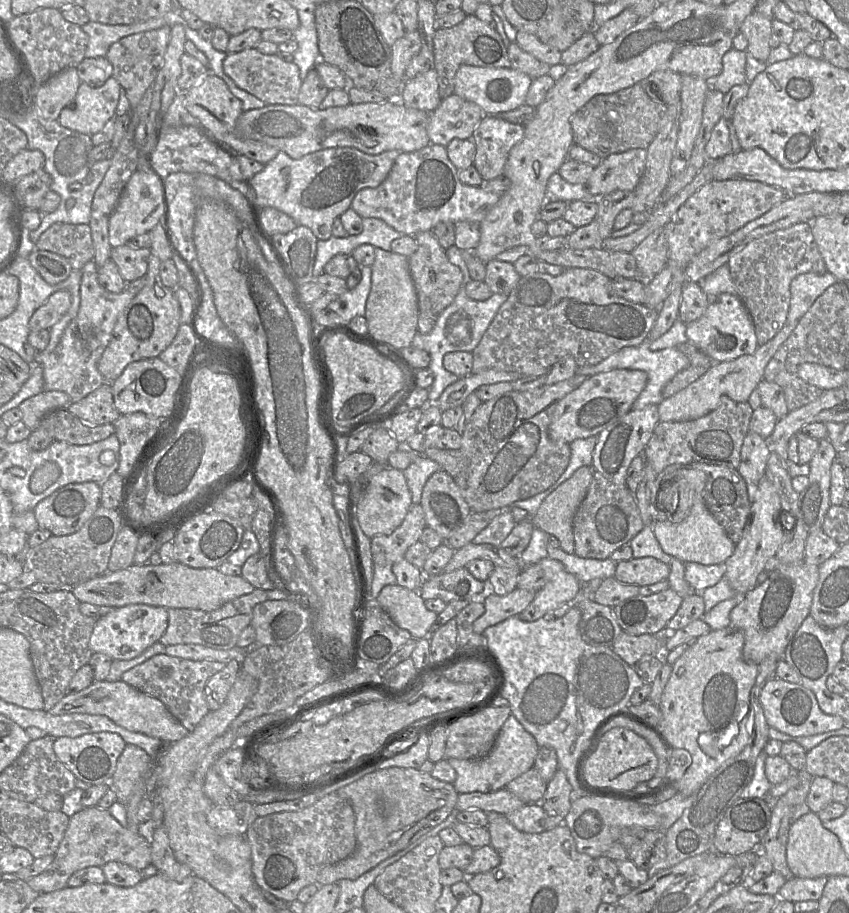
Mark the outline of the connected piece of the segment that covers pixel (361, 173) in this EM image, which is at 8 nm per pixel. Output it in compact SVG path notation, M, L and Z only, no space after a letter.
M333 147L292 159L279 150L261 172L248 180L253 206L251 213L259 217L258 209L276 208L293 218L298 225L308 227L318 240L328 240L332 236L334 220L350 208L356 193L380 185L400 153L389 150L371 155L353 147Z

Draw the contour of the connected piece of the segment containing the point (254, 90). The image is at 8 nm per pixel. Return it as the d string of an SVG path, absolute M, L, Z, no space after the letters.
M249 48L236 53L227 53L223 61L223 70L239 88L267 105L298 104L298 95L303 80L300 76L300 69L292 58L285 58L280 53L267 55L257 48Z

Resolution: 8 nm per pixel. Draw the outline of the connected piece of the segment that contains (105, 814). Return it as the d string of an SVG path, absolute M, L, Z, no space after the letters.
M98 806L83 807L70 817L68 828L54 854L51 865L41 874L30 878L28 885L40 894L51 893L68 886L72 874L90 866L104 866L110 861L125 863L139 871L151 863L152 831L147 827L134 832L121 825L109 812Z

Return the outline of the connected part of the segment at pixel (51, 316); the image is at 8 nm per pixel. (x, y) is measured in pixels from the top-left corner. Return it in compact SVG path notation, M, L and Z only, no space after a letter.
M67 290L54 292L31 316L30 331L50 329L69 310L70 306L71 294Z

